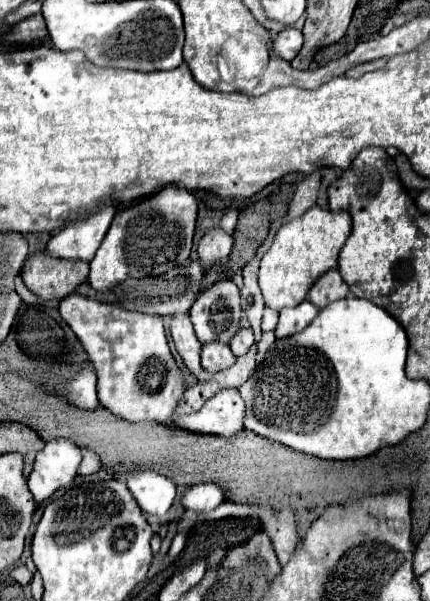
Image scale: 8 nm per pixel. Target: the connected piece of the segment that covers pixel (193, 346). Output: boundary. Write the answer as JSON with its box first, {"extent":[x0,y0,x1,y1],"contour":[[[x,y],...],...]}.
{"extent":[171,315,213,383],"contour":[[[173,315],[171,317],[171,337],[175,341],[175,347],[183,359],[183,363],[187,365],[187,369],[201,381],[207,383],[213,379],[211,373],[207,373],[201,363],[199,363],[199,353],[201,353],[201,343],[195,337],[193,325],[189,315]]]}

